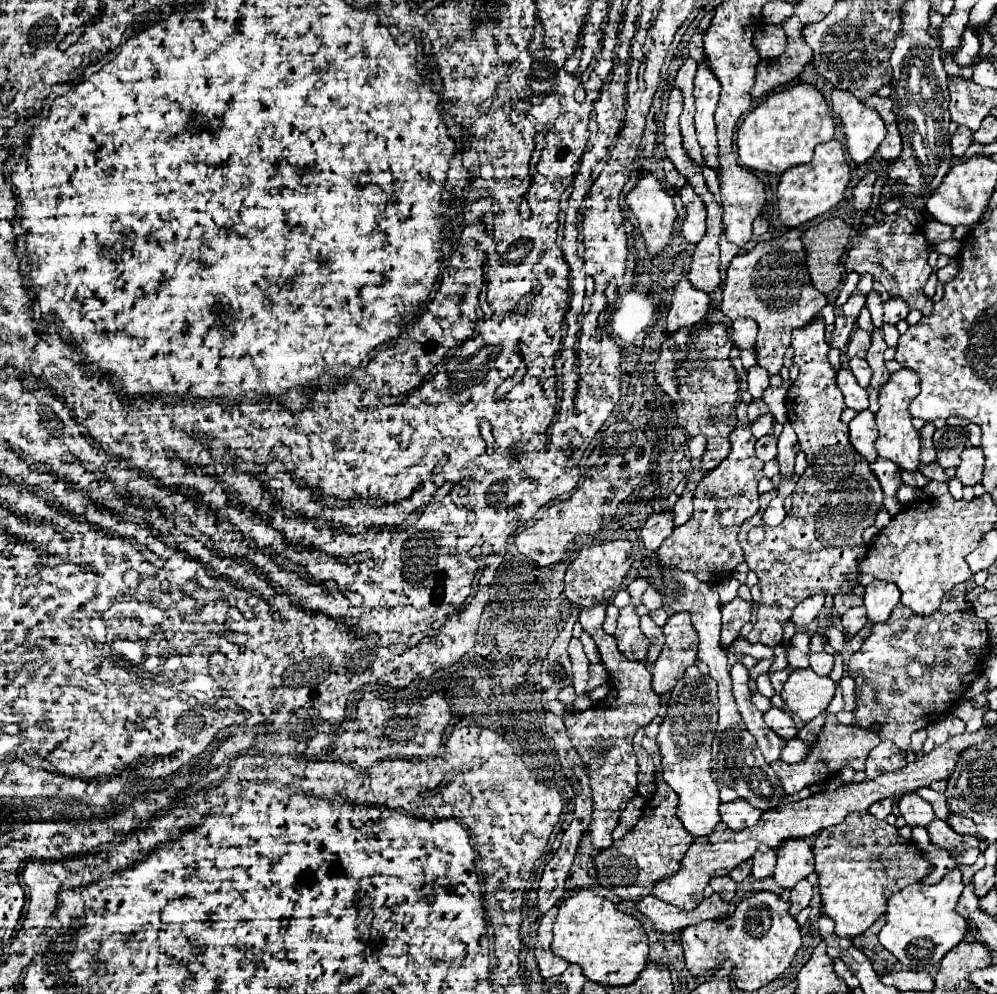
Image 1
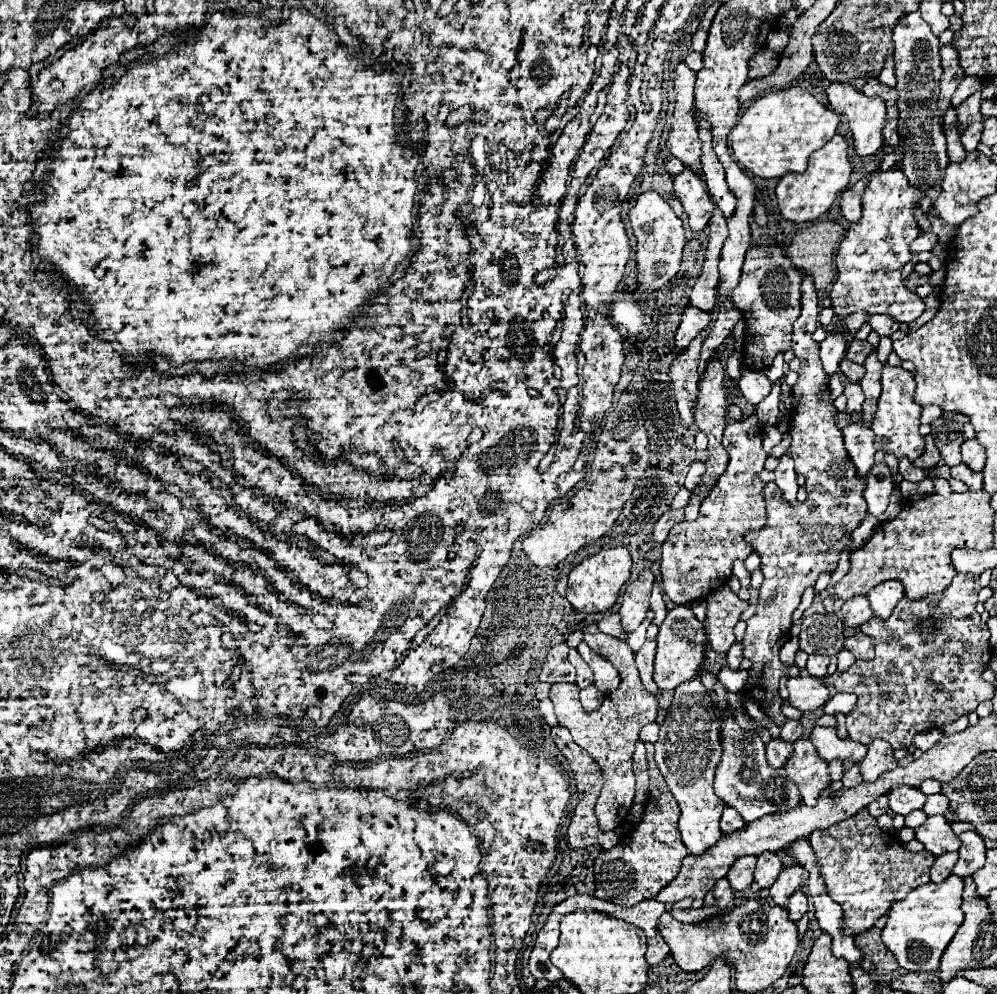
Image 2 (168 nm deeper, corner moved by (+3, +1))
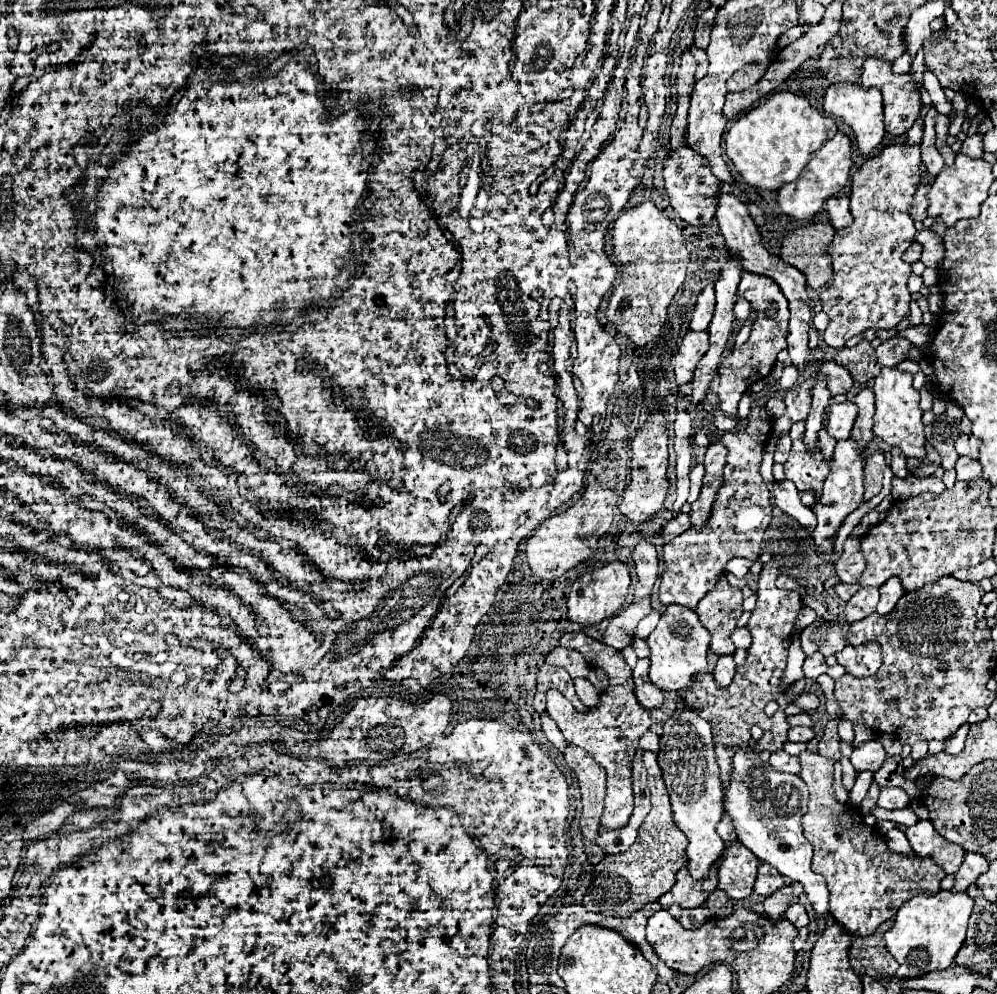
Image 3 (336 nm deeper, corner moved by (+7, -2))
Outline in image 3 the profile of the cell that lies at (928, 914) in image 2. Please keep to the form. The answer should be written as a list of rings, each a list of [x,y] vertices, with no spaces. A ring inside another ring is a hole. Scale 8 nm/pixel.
[[[940,891],[936,895],[916,895],[900,907],[894,927],[886,931],[886,947],[898,959],[898,977],[920,977],[936,969],[948,969],[954,963],[958,949],[966,939],[968,919],[972,915],[974,899],[968,893]]]

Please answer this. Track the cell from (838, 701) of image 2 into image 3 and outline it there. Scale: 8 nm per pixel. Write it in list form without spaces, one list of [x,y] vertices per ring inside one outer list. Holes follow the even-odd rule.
[[[842,719],[838,723],[838,733],[840,733],[840,741],[846,741],[846,743],[852,743],[854,741],[854,727],[848,719]]]

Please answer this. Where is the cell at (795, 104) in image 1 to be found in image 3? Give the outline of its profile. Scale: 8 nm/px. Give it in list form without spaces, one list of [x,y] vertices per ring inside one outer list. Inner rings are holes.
[[[774,93],[772,97],[768,97],[764,103],[760,103],[758,107],[754,107],[752,111],[748,111],[746,115],[742,115],[732,129],[726,135],[726,155],[730,157],[730,161],[734,163],[736,171],[742,175],[742,179],[758,189],[770,189],[770,191],[778,191],[782,185],[792,183],[798,179],[798,175],[802,173],[802,169],[810,163],[810,159],[814,157],[814,153],[832,139],[832,135],[836,135],[836,123],[830,117],[824,117],[818,109],[814,109],[804,97],[798,97],[794,93]]]

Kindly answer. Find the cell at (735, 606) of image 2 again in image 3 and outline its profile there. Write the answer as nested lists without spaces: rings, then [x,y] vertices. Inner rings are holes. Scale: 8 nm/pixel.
[[[720,575],[714,589],[708,591],[708,595],[704,595],[696,607],[700,623],[712,635],[710,649],[716,655],[728,655],[736,651],[730,633],[736,629],[736,621],[742,615],[742,601],[742,591],[738,587],[730,587],[726,575]]]

